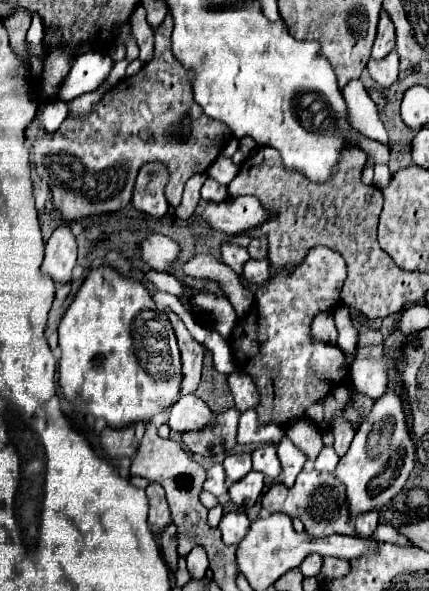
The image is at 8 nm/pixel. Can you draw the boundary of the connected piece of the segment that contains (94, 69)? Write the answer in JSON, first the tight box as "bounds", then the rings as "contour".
{"bounds":[60,52,112,102],"contour":[[[90,52],[76,56],[70,68],[70,74],[60,88],[60,100],[68,102],[84,92],[96,90],[112,70],[112,60],[104,52]]]}

